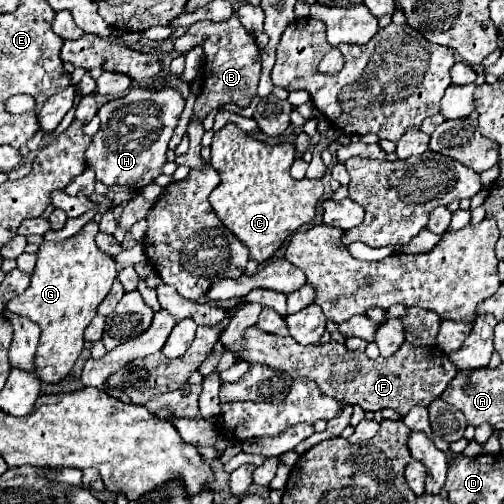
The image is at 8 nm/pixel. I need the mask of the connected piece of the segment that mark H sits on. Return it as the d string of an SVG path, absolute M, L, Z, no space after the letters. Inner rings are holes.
M167 82L159 86L153 84L153 86L131 88L123 98L103 104L97 112L97 116L101 118L101 128L99 132L95 132L89 148L85 150L87 168L95 170L97 180L107 186L121 184L139 190L151 184L161 174L161 166L167 162L165 158L167 144L175 132L183 108L185 108L185 98L177 88L169 86ZM119 106L127 106L127 116L125 116L127 128L117 132L113 138L103 138L103 126L109 124L109 120L115 116L115 108Z

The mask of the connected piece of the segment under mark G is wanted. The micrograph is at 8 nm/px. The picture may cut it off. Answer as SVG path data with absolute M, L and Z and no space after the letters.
M91 220L67 240L43 242L37 250L37 262L29 288L5 306L5 310L39 324L41 340L35 354L35 366L43 382L59 382L69 374L83 350L83 330L97 314L97 306L109 294L117 276L113 256L105 256L105 252L101 252L95 244L97 234L99 226Z

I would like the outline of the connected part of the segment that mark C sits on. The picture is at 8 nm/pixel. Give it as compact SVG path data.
M225 124L219 132L215 132L213 142L211 142L211 164L219 172L221 182L219 186L211 192L209 202L217 214L217 218L249 248L249 258L255 262L265 262L269 260L279 246L285 242L287 236L291 236L297 228L303 224L309 224L315 216L315 204L323 196L323 182L316 179L304 178L293 180L289 176L289 168L295 160L295 148L287 142L269 146L265 142L259 142L239 130L235 124Z

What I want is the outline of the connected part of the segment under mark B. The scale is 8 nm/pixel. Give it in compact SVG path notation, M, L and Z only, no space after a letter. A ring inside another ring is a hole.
M231 16L225 22L197 22L174 42L175 50L183 53L198 45L205 50L205 64L201 72L201 94L195 100L191 120L201 122L211 110L227 102L233 102L241 108L249 106L251 98L257 94L257 82L261 74L261 56L255 36L241 26L237 16Z

